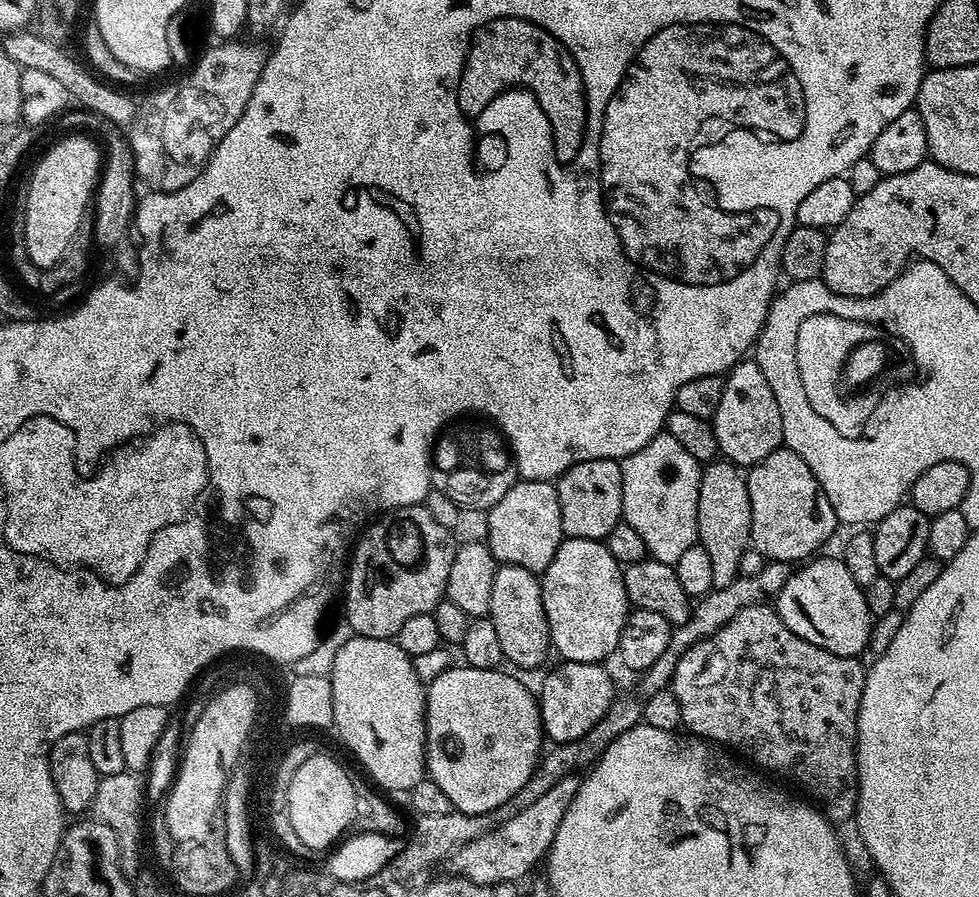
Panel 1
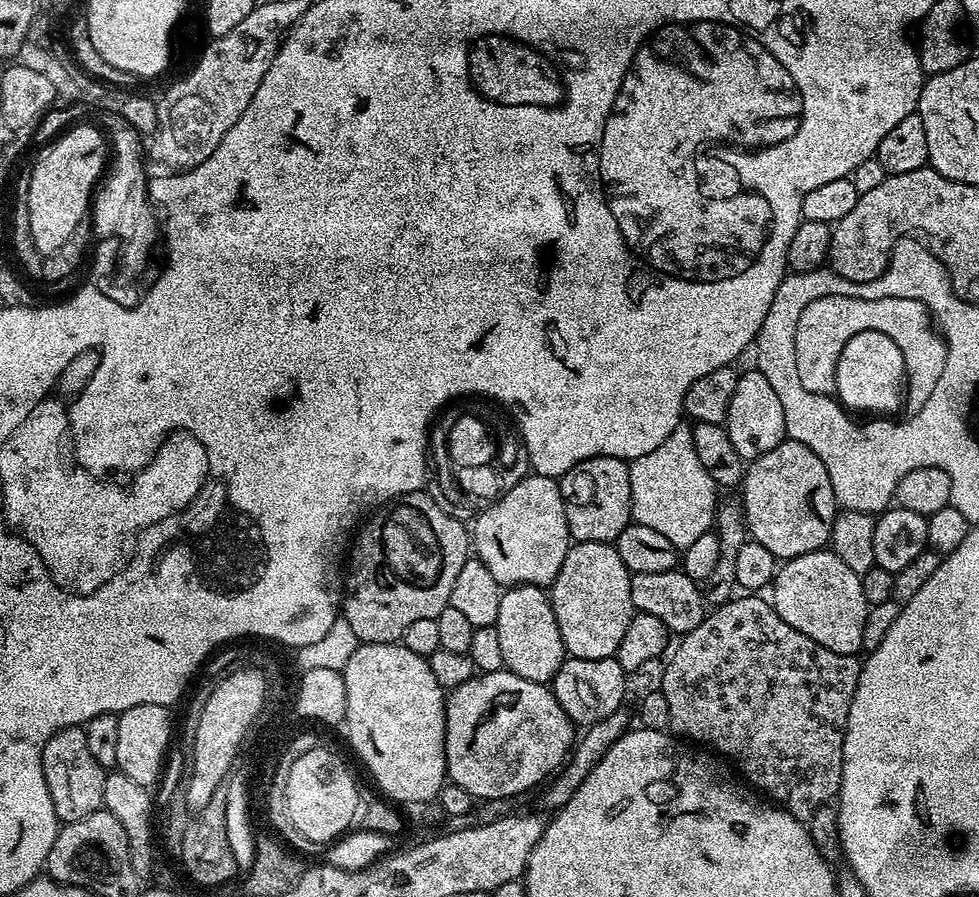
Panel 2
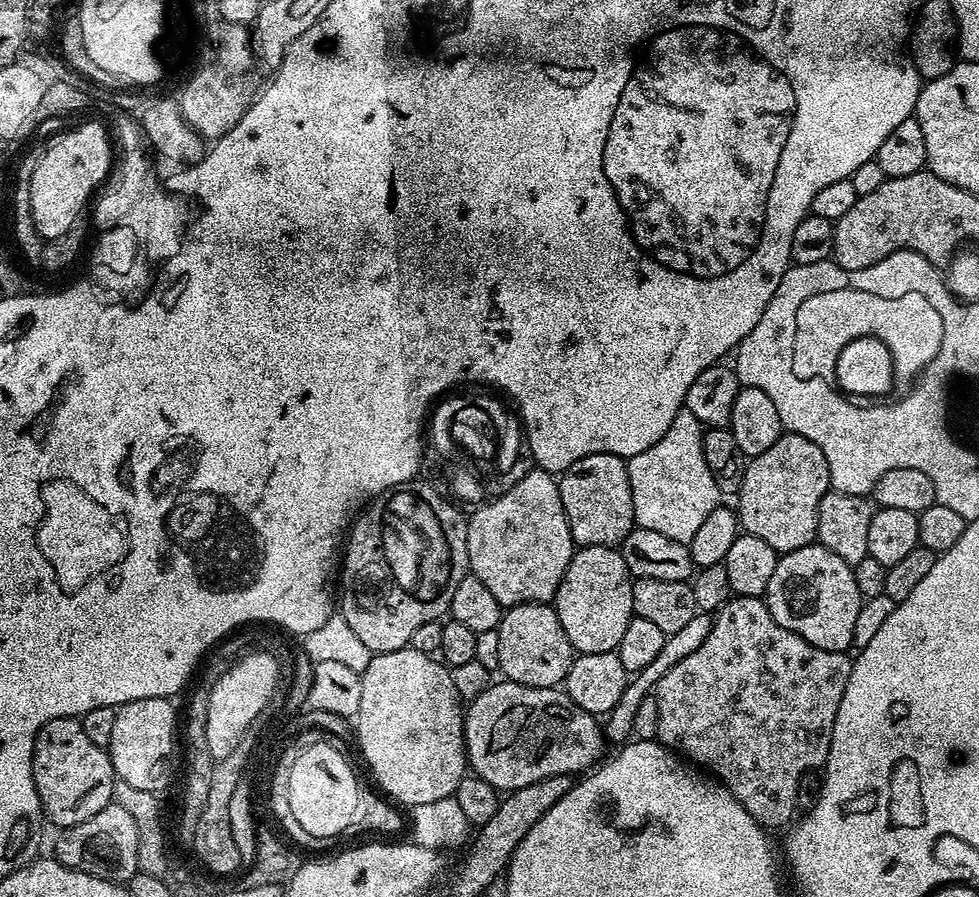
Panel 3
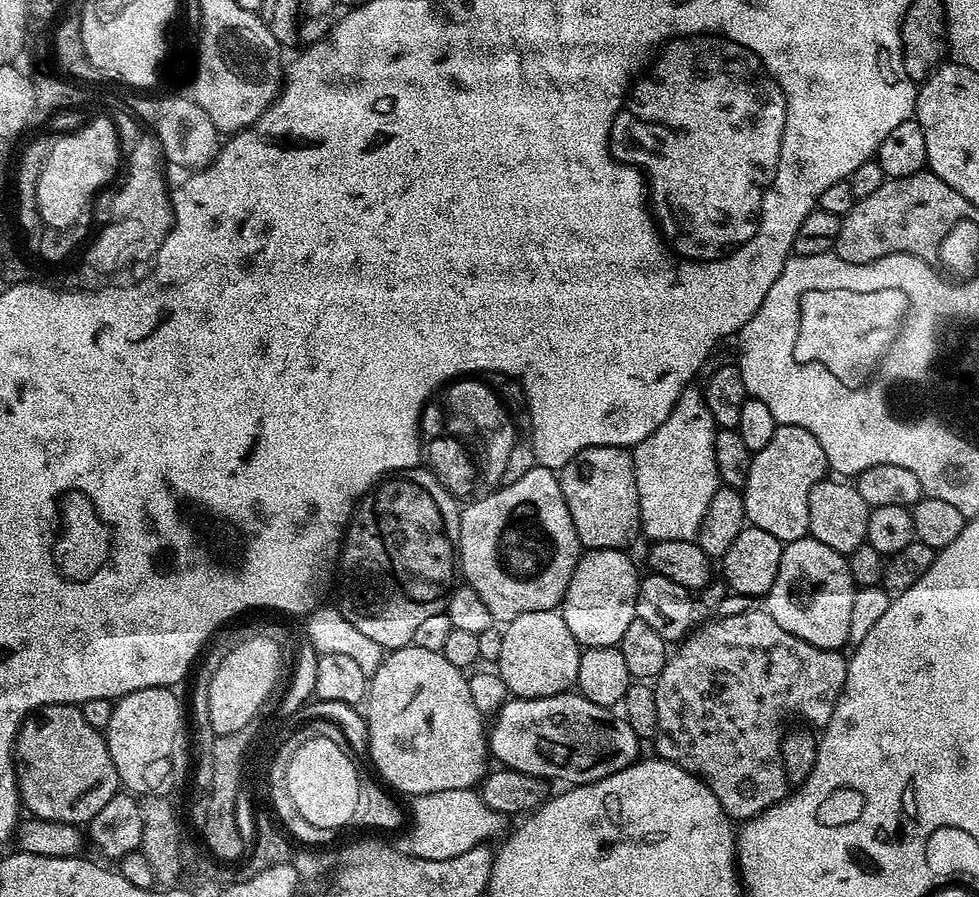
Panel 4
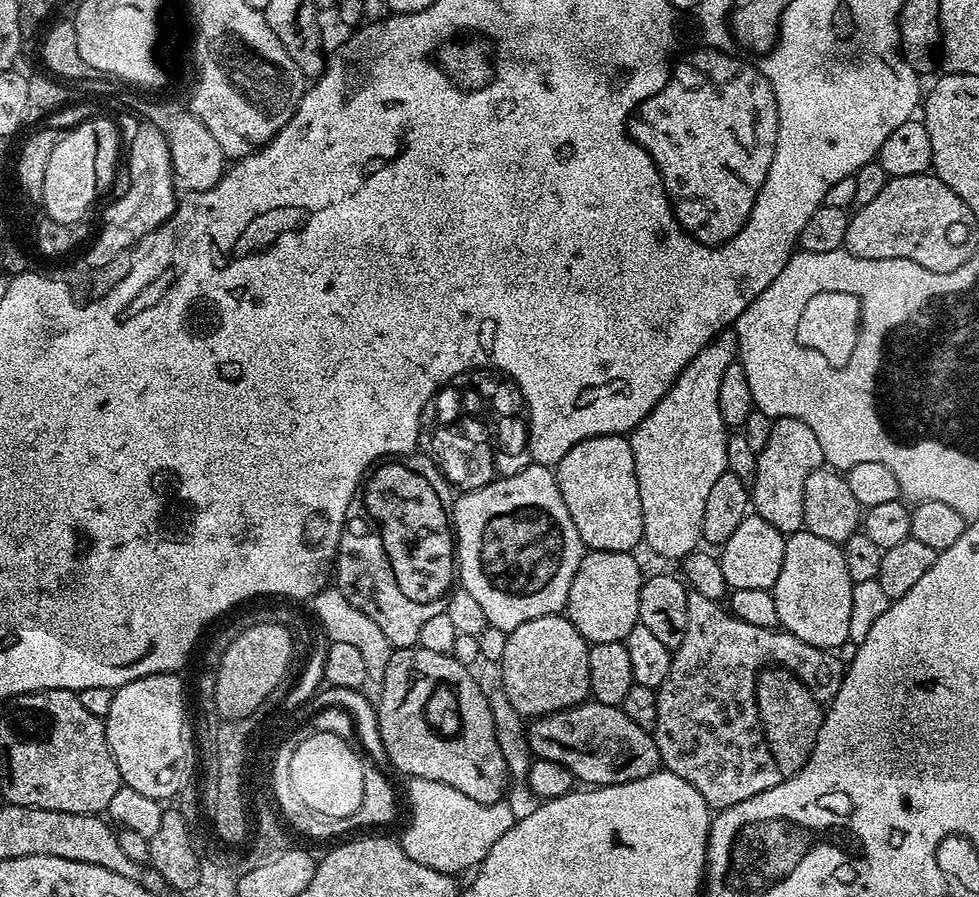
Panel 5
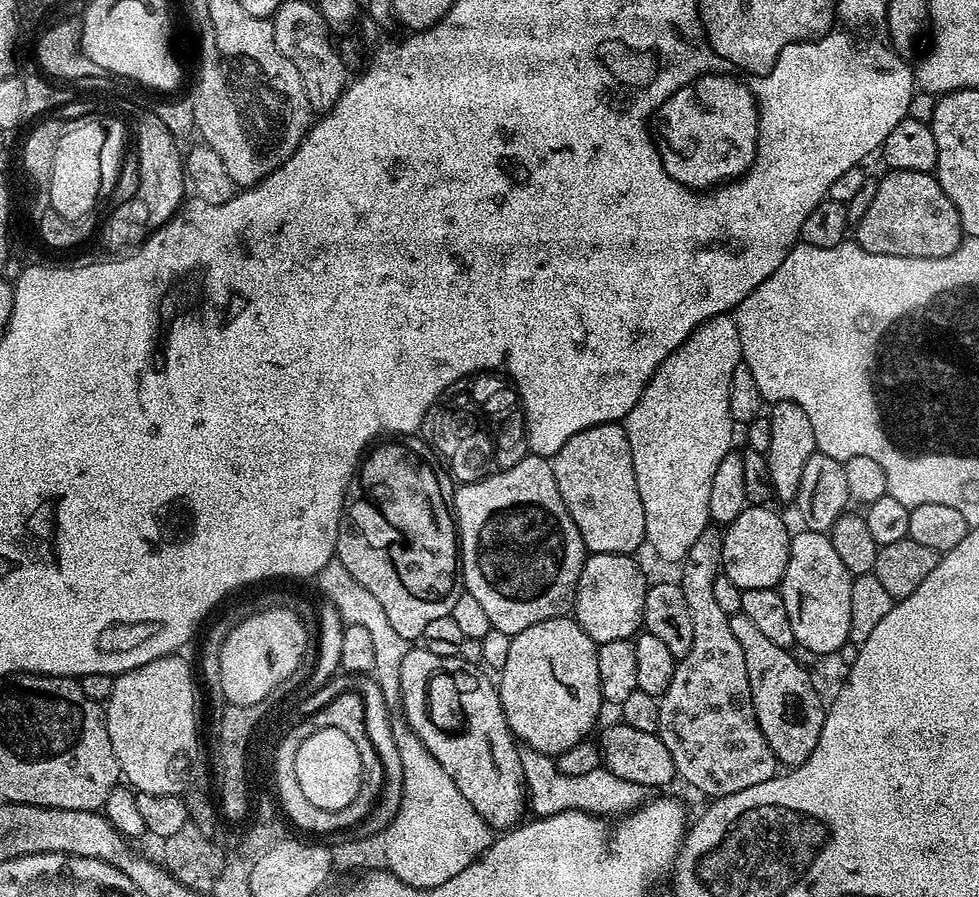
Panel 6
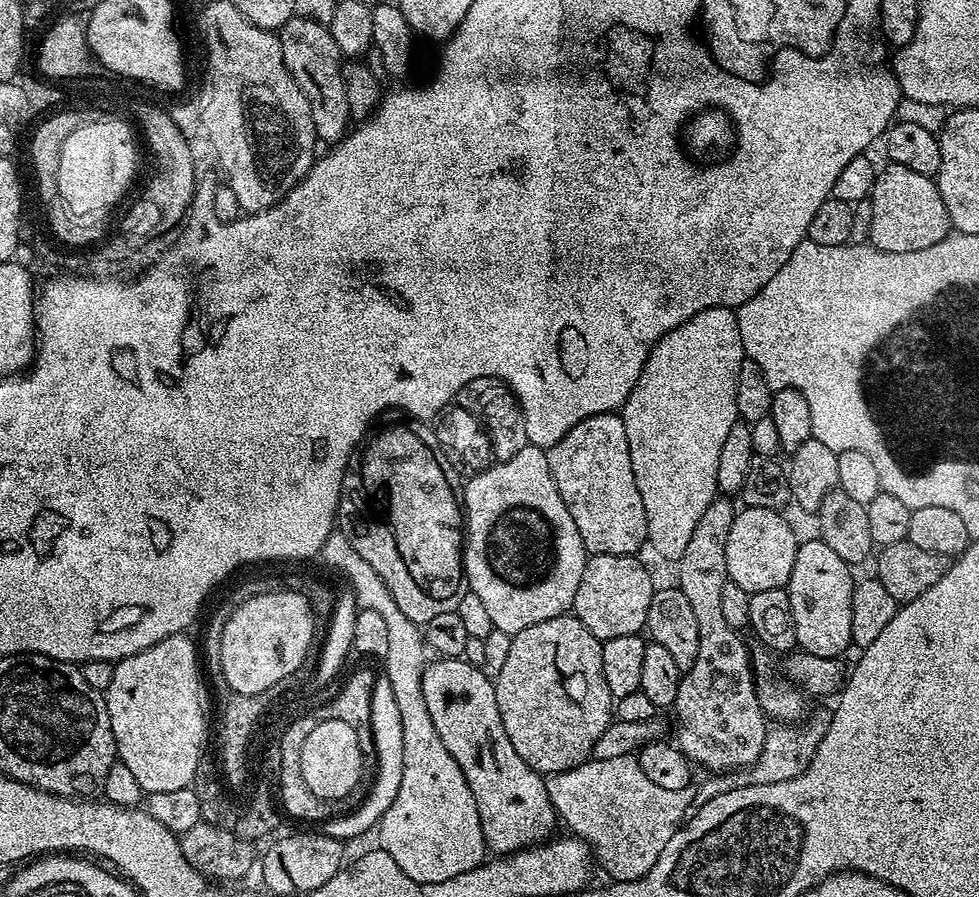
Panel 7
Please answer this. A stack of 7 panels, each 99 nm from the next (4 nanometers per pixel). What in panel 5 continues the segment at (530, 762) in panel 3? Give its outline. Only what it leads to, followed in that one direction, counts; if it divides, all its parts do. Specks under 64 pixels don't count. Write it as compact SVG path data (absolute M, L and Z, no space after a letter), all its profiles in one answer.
M585 702L563 712L552 712L533 719L526 735L533 757L564 764L584 786L634 782L662 768L655 735L642 730L615 704Z

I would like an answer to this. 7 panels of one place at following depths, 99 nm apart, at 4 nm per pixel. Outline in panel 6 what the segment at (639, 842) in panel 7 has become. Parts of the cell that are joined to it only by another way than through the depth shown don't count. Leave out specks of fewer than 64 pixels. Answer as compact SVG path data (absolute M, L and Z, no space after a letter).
M527 746L520 748L527 807L533 817L553 816L559 812L590 812L594 816L611 817L636 811L646 800L646 789L640 784L618 778L611 768L598 767L586 774L564 774L556 768L553 757Z

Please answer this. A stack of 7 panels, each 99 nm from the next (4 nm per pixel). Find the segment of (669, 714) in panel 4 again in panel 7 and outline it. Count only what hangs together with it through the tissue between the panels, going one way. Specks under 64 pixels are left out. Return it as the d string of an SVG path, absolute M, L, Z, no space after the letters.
M717 498L706 506L702 518L698 518L698 526L694 526L694 535L686 550L678 561L678 586L686 599L690 601L690 610L694 610L694 618L698 621L698 658L690 671L683 673L678 686L678 698L674 705L676 712L676 737L674 743L685 758L693 765L701 764L709 768L712 774L731 774L739 768L748 770L763 754L763 742L768 736L769 725L764 725L766 715L760 708L756 696L753 661L748 648L740 641L741 633L725 621L721 611L722 590L729 581L726 570L726 538L730 538L730 526L734 526L737 505L732 505L728 498Z

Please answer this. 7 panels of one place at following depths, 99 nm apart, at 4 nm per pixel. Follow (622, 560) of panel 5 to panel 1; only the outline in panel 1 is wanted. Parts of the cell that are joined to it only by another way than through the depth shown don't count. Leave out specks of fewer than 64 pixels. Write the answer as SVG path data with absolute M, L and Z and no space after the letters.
M573 536L561 540L539 582L548 638L561 661L599 664L619 649L630 605L622 565L610 554L607 543Z

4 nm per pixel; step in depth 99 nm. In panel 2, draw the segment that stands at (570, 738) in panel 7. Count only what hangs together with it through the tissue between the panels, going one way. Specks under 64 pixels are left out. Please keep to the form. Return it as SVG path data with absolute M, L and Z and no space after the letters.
M533 584L509 587L501 595L498 618L494 627L498 630L498 647L502 649L504 668L530 682L548 684L566 661L564 643L549 593Z

